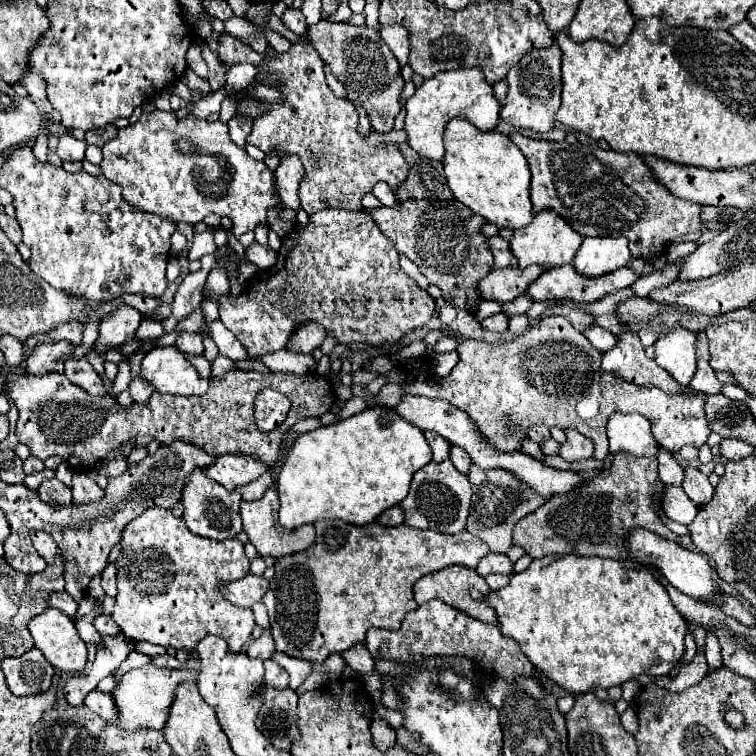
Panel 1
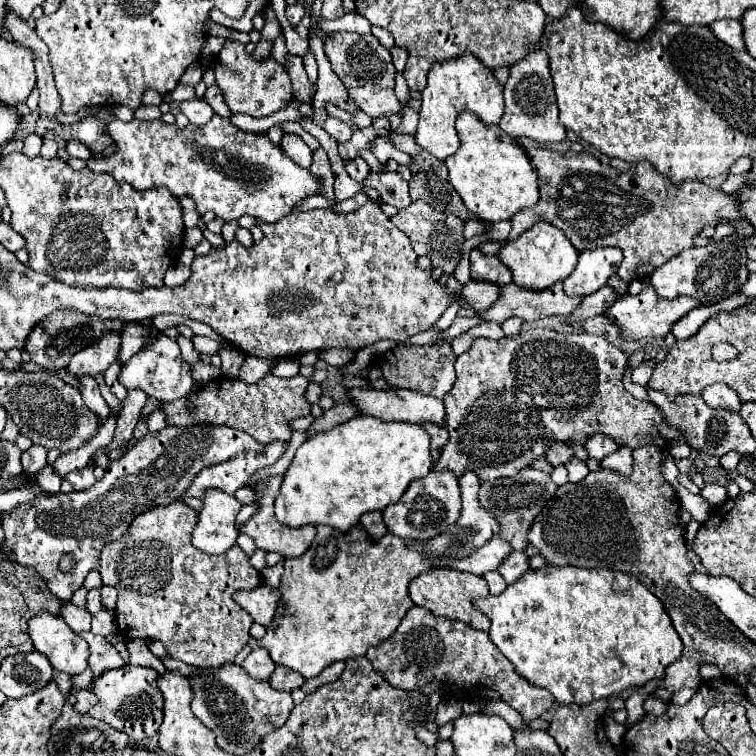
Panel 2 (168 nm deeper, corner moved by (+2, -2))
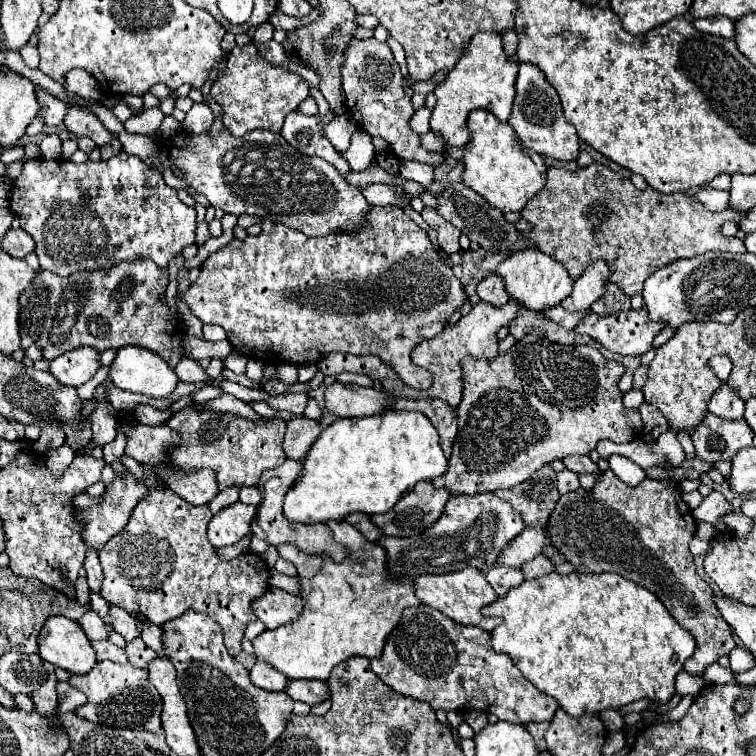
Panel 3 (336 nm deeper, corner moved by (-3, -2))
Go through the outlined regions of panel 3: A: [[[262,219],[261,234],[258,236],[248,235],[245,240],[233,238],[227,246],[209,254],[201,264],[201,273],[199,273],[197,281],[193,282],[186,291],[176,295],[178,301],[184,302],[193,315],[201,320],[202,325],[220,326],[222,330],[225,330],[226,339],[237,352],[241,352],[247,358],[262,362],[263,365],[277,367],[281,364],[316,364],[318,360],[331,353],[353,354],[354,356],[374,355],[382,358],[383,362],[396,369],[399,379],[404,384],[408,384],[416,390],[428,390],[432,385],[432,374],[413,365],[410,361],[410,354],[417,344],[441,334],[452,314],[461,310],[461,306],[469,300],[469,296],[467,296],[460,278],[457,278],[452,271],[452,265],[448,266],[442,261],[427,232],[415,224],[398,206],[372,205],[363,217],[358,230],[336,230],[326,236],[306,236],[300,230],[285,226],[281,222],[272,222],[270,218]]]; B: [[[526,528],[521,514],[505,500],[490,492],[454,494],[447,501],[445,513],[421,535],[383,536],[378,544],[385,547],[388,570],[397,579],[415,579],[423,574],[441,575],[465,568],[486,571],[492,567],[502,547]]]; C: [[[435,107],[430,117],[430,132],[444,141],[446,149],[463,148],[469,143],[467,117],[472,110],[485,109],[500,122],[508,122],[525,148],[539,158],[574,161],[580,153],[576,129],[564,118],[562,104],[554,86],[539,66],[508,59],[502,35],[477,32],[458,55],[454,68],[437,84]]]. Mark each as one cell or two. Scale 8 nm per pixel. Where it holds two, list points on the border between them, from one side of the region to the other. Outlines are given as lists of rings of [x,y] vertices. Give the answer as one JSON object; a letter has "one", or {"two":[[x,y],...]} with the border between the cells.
{"A":"one","B":"one","C":{"two":[[519,62],[517,64],[514,83],[515,92],[508,121]]}}

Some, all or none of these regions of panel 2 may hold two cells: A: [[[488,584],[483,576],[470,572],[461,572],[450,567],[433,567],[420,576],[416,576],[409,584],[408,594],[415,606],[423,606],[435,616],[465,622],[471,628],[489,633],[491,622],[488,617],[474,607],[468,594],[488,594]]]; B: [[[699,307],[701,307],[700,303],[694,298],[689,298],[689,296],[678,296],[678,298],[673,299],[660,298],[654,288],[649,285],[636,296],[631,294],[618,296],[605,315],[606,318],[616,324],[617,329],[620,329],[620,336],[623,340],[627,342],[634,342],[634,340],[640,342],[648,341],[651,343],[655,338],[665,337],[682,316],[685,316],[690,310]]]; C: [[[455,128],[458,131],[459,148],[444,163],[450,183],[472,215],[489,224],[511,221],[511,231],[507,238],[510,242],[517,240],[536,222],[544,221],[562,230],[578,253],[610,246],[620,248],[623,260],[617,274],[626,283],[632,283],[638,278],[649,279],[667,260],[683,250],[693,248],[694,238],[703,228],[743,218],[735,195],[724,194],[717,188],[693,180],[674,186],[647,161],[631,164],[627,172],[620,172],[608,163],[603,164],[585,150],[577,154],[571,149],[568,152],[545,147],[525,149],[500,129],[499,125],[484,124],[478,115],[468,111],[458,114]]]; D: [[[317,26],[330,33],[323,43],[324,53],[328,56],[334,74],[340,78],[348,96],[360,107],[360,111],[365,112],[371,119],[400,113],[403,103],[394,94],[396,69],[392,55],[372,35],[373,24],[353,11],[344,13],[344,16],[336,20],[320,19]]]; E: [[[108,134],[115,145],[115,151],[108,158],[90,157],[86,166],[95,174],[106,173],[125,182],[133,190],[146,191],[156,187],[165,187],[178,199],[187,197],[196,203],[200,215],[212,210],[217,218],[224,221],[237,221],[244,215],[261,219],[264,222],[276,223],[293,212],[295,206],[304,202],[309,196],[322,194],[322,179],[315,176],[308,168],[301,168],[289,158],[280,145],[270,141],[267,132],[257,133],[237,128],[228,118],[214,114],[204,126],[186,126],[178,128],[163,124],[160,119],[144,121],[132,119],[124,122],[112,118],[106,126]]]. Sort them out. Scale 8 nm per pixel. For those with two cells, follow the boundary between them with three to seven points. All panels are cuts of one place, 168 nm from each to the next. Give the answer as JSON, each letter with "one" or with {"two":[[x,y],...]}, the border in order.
{"A":"one","B":"one","C":{"two":[[525,149],[538,175],[538,198],[537,202],[532,206],[520,209],[511,220]]},"D":{"two":[[370,33],[363,34],[341,30],[330,34]]},"E":"one"}

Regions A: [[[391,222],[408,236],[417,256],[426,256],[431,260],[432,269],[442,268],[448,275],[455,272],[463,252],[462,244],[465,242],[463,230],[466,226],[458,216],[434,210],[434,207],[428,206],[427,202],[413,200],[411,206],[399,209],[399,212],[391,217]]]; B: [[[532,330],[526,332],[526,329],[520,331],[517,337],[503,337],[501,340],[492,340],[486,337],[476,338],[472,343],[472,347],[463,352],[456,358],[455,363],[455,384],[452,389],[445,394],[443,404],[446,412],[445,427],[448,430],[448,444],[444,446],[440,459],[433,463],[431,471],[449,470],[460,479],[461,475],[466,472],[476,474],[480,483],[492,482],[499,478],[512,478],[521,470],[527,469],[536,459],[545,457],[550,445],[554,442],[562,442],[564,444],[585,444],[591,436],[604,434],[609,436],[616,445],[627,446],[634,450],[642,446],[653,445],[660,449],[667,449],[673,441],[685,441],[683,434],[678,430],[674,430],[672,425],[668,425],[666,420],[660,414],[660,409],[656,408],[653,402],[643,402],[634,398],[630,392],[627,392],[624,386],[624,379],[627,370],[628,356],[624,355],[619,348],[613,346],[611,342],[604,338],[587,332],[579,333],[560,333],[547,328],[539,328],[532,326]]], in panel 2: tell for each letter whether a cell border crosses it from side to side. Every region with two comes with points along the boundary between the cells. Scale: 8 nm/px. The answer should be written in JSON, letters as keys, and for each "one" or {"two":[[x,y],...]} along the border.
{"A":"one","B":"one"}

